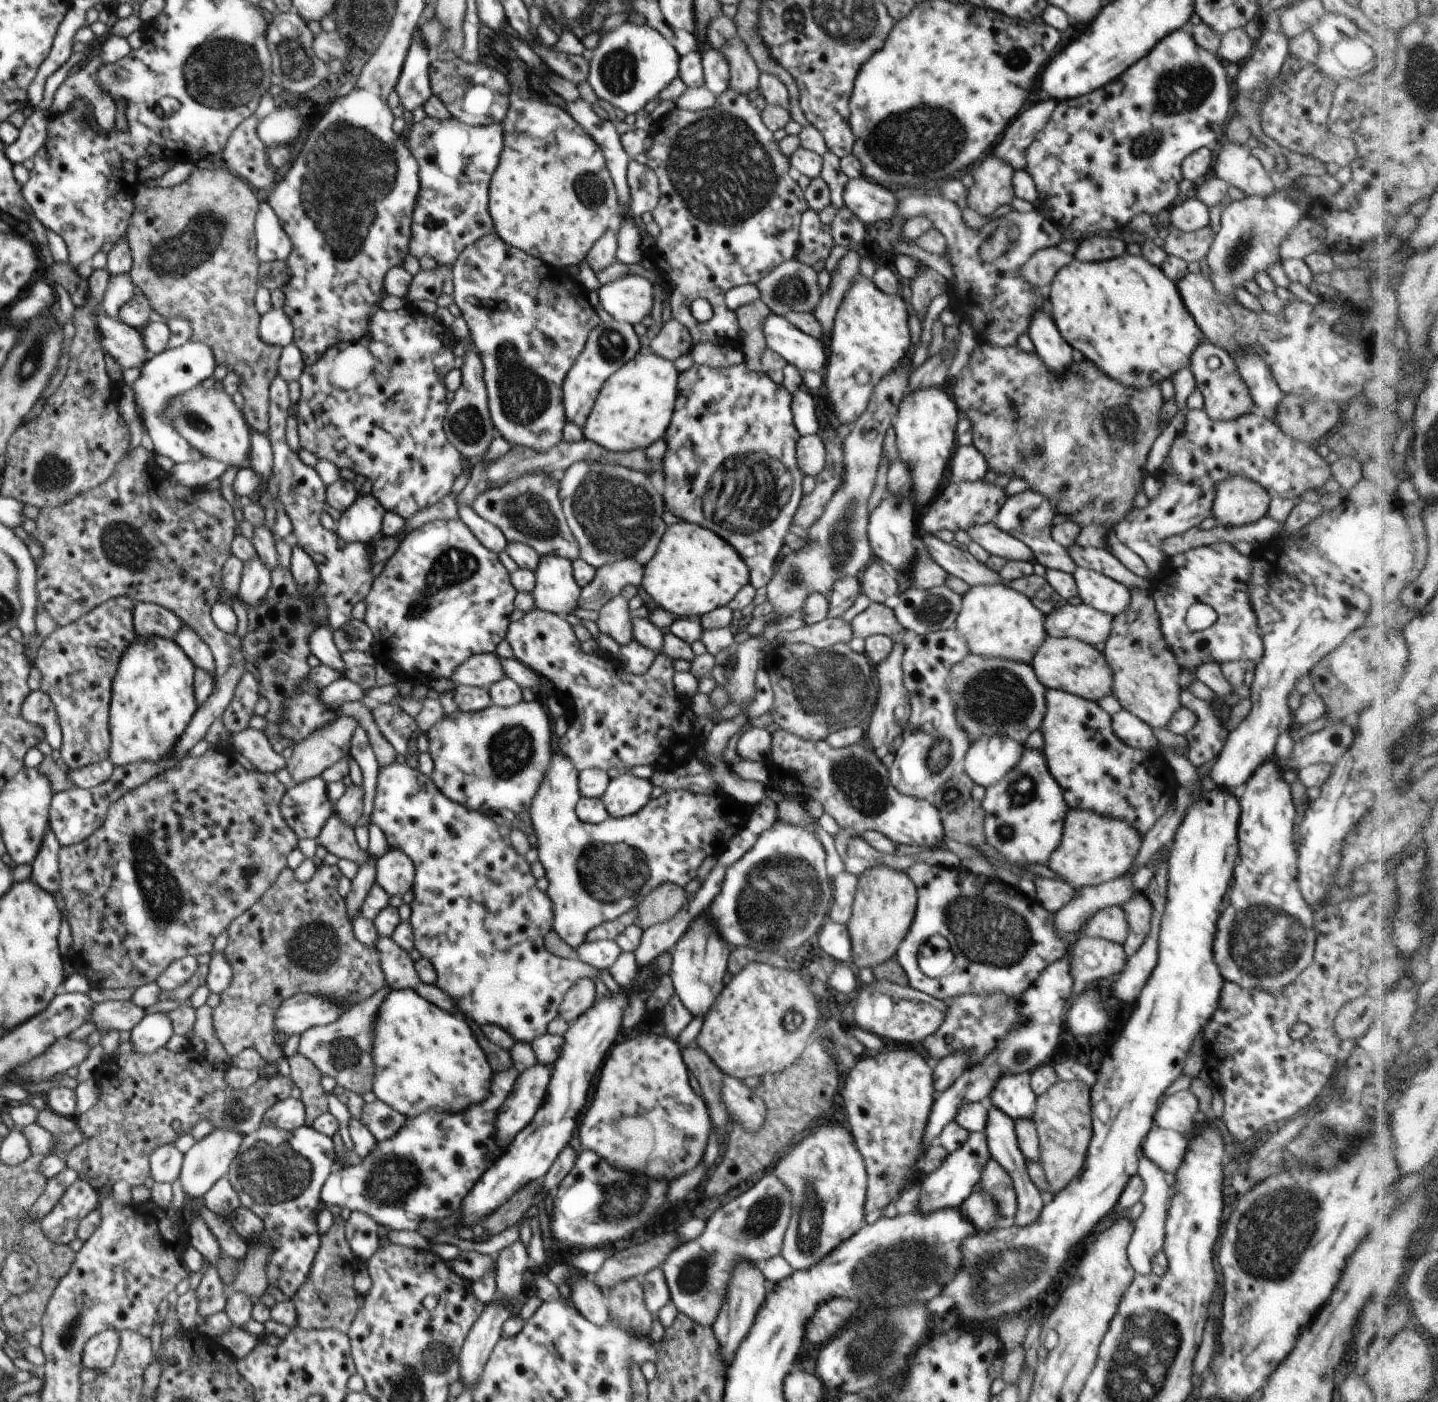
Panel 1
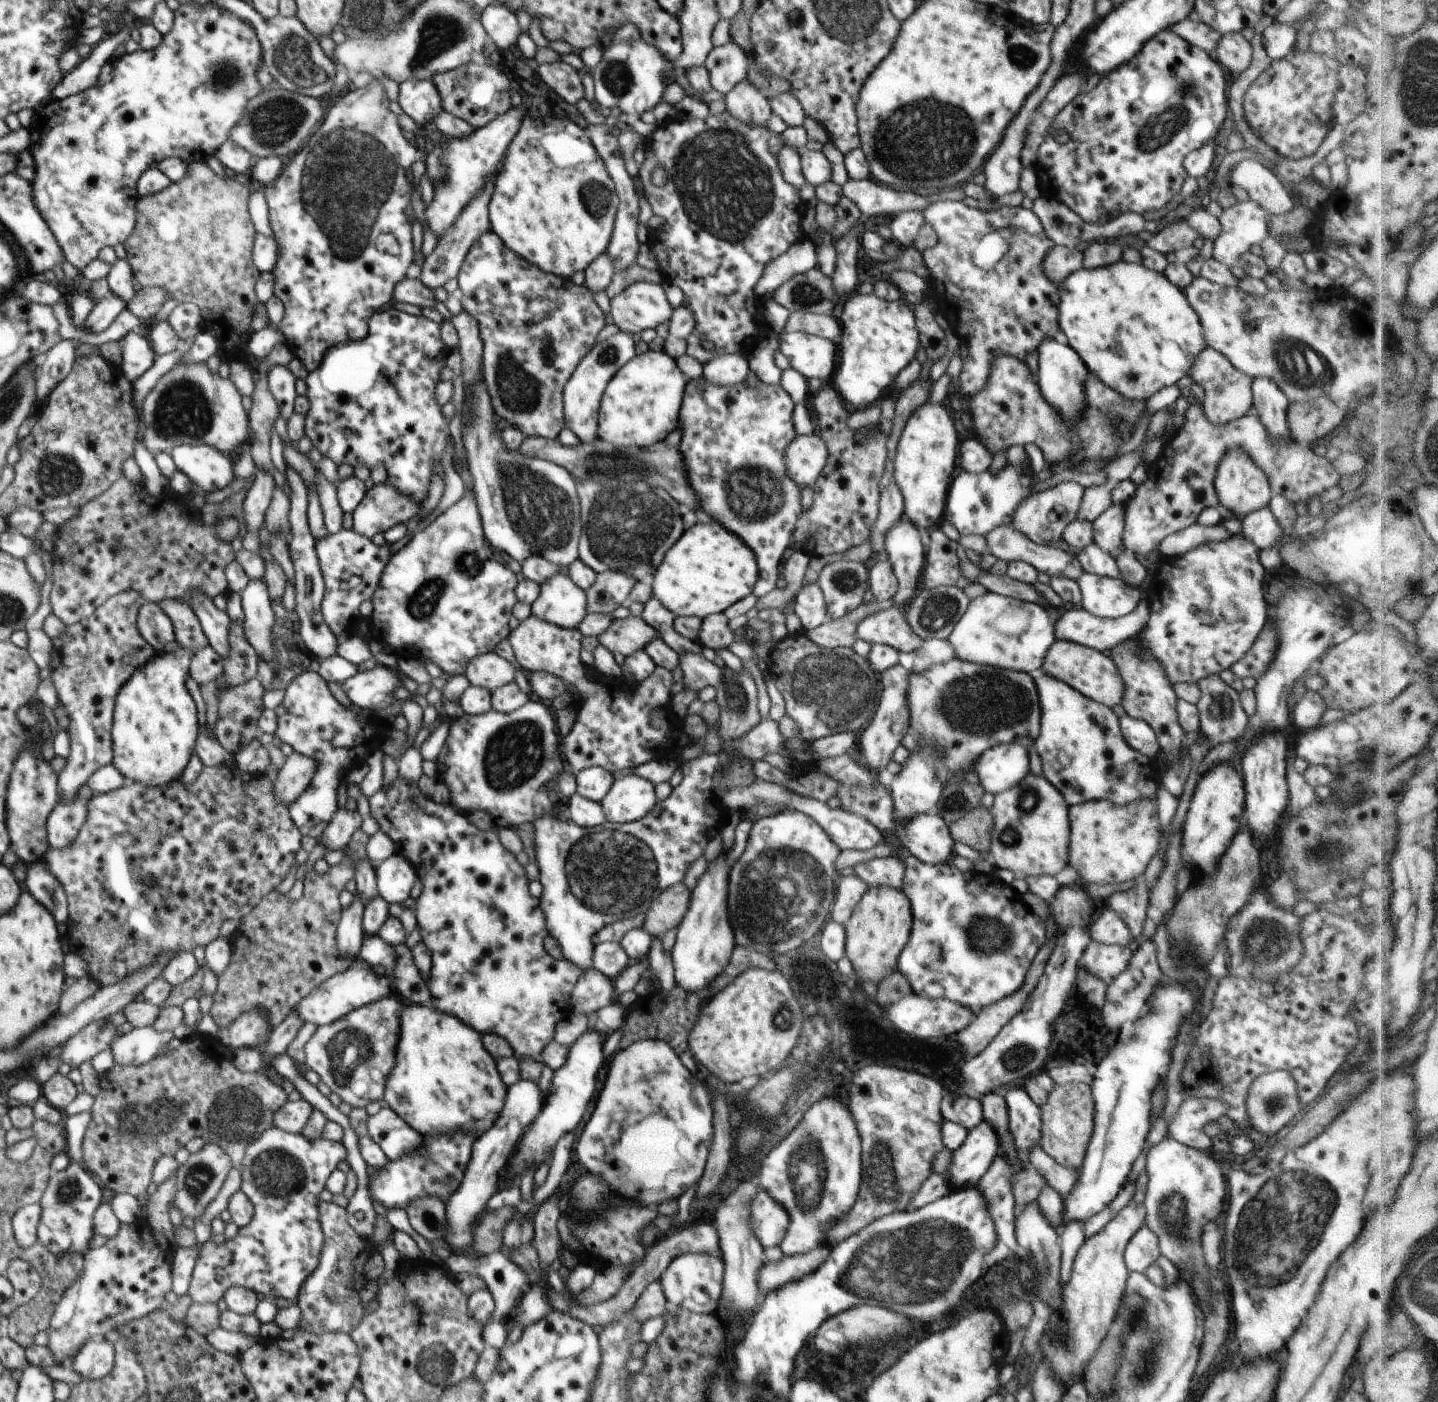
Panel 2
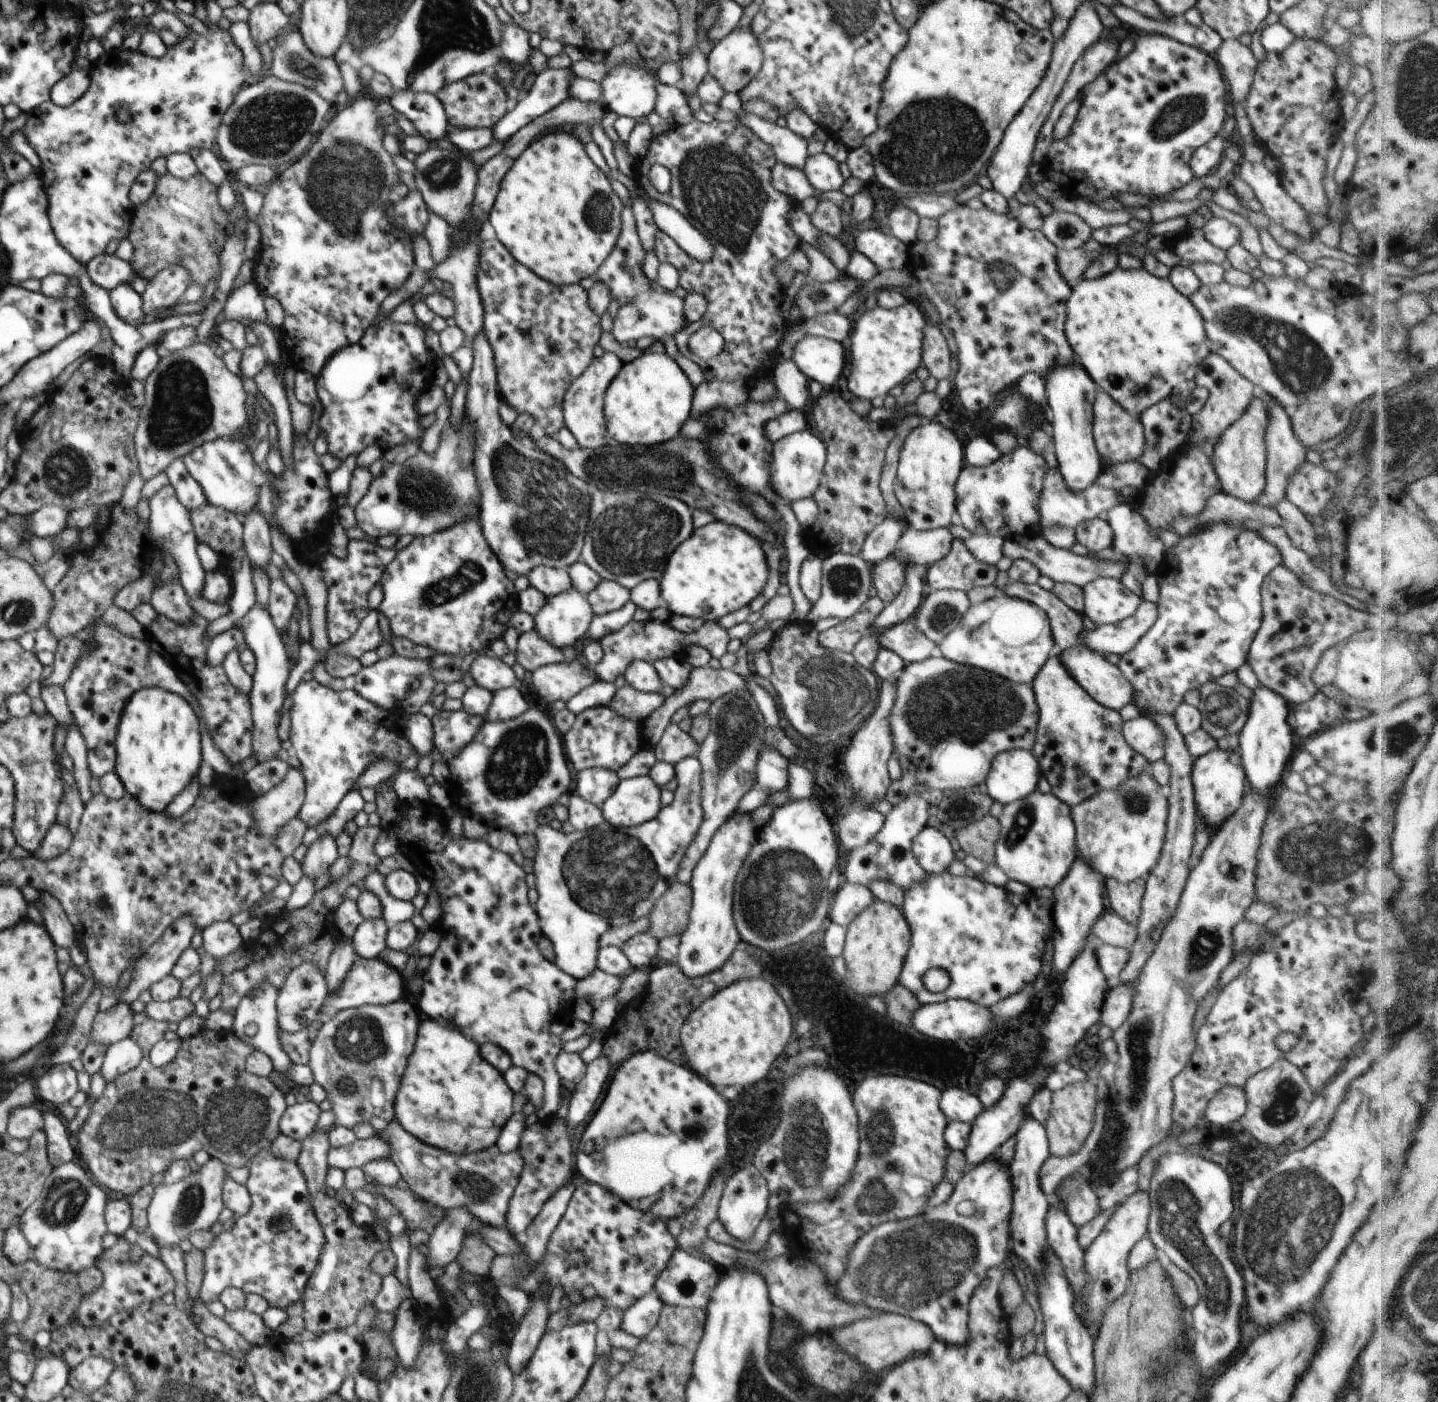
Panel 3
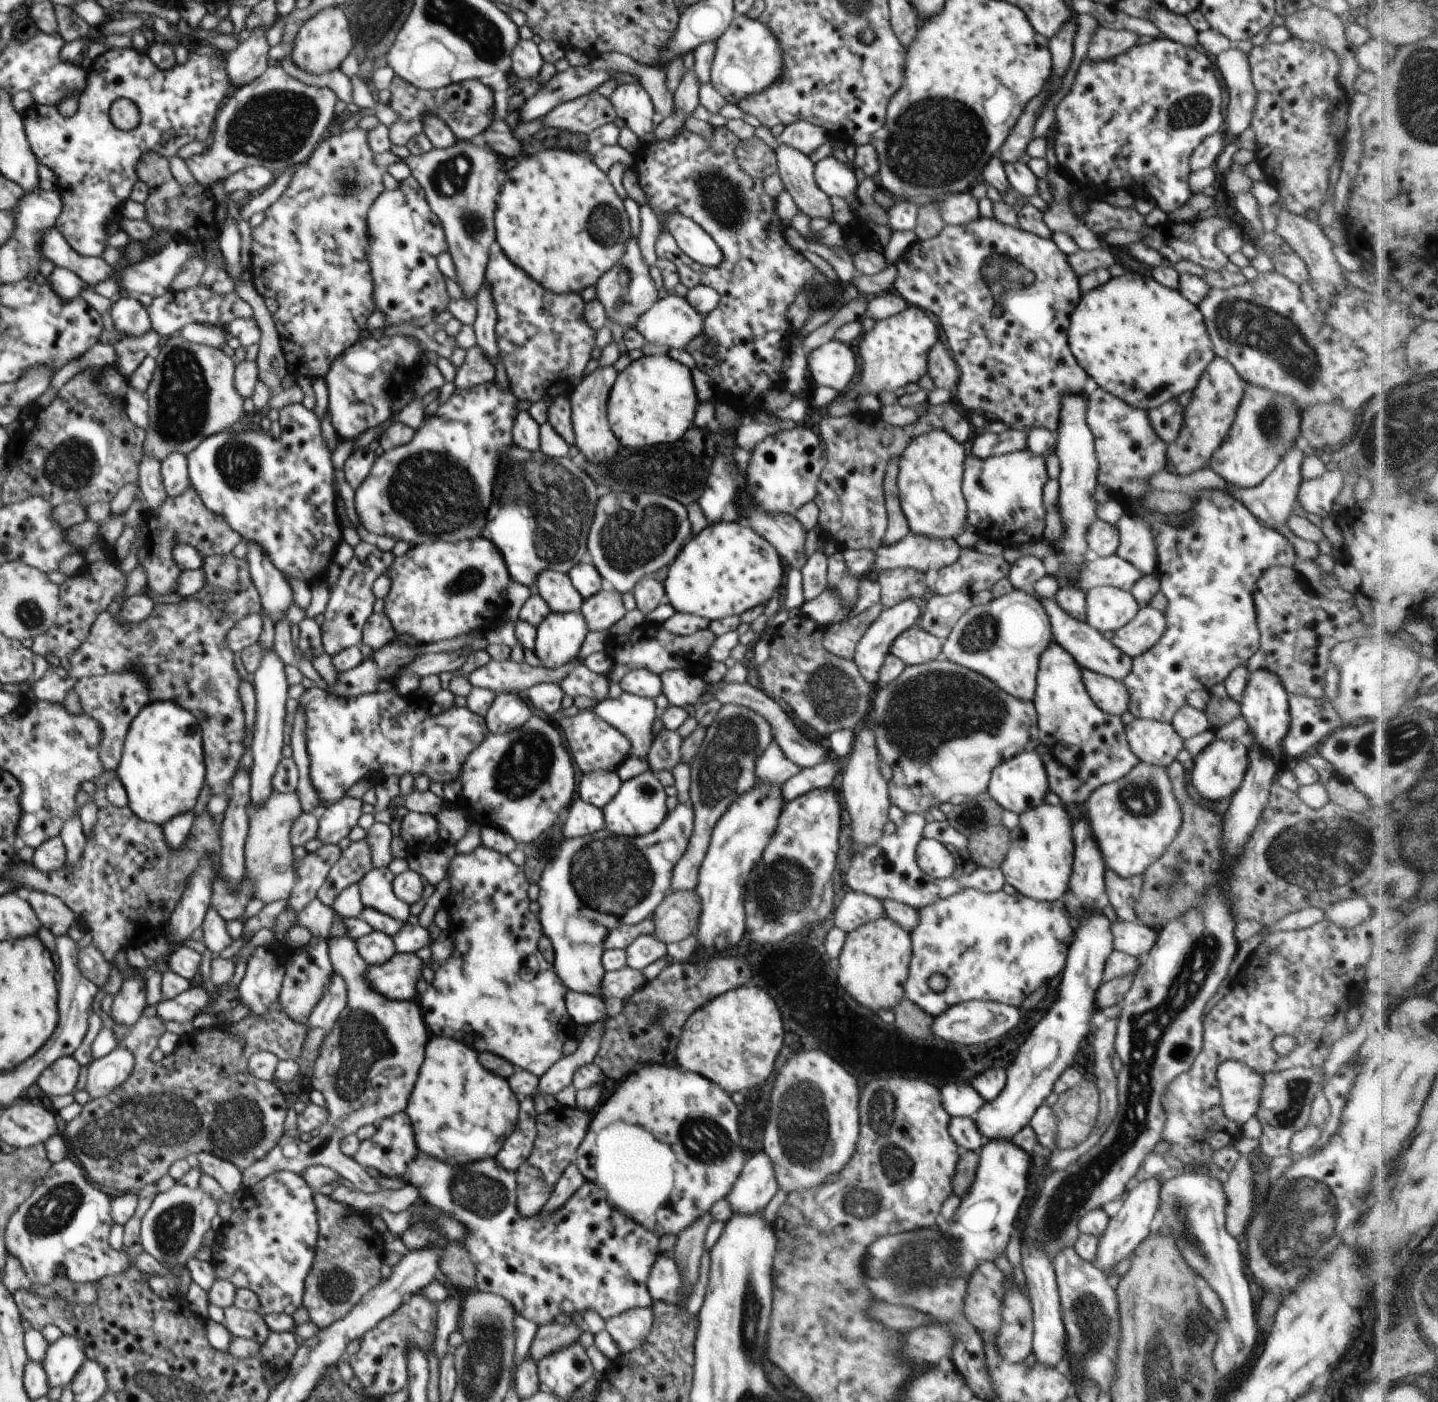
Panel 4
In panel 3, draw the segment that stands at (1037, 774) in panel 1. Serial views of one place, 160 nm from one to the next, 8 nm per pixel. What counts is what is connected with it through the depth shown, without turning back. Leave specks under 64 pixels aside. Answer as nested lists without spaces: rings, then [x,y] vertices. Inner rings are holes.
[[[1038,790],[1003,807],[1004,812],[998,818],[1001,829],[994,863],[1009,879],[1022,882],[1033,892],[1053,890],[1064,880],[1078,854],[1071,807],[1053,793],[1044,794]]]

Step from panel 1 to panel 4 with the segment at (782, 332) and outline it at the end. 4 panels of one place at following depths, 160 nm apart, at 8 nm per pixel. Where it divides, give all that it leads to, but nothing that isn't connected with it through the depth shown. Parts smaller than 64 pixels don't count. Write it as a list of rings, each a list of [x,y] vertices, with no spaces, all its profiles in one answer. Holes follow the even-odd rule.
[[[832,339],[811,353],[806,352],[810,374],[816,386],[835,388],[846,392],[858,366],[857,356],[845,343]]]

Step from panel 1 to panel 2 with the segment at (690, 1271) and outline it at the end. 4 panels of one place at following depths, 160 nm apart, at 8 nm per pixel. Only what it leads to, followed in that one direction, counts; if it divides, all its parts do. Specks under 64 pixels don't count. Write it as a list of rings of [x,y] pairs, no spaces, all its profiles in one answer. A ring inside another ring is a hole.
[[[761,1188],[751,1200],[750,1214],[754,1234],[763,1248],[778,1246],[790,1224],[787,1210]],[[686,1253],[672,1259],[659,1278],[668,1303],[698,1314],[716,1314],[723,1291],[723,1260],[706,1253]]]

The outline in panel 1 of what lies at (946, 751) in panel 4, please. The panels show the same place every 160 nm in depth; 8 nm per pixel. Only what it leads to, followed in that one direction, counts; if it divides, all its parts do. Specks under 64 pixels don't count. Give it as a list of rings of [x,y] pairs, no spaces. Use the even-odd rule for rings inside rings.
[[[970,653],[951,668],[947,684],[955,704],[959,725],[967,733],[971,744],[983,736],[1006,735],[1024,746],[1027,738],[1041,727],[1046,712],[1047,688],[1039,681],[1031,664],[986,658]]]

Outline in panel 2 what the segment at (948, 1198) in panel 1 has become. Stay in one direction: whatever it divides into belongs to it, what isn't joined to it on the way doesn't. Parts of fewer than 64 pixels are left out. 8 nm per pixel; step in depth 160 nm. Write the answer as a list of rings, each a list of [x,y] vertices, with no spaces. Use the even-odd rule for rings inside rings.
[[[984,1120],[968,1130],[962,1146],[953,1151],[952,1162],[943,1177],[951,1189],[976,1187],[999,1152],[999,1136],[992,1123]]]

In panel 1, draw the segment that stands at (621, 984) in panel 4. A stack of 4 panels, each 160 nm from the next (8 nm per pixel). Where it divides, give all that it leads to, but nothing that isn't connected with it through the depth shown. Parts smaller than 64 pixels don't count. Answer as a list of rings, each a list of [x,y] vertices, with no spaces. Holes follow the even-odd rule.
[[[588,977],[581,978],[572,985],[559,1006],[559,1016],[566,1022],[574,1022],[583,1015],[596,1000],[596,985]]]

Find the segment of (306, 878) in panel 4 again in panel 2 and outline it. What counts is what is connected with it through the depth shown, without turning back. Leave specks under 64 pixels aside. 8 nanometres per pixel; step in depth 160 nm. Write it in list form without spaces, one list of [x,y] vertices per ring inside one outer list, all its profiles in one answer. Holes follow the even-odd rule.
[[[338,809],[317,841],[321,842],[328,851],[344,849],[349,844],[354,831],[360,828],[363,819],[357,811]]]

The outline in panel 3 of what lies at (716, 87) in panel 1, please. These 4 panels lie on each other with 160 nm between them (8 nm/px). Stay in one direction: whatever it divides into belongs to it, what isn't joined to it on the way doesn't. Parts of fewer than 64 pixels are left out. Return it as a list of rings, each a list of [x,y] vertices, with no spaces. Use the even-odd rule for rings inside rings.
[[[736,27],[721,38],[707,56],[707,69],[726,93],[738,94],[751,83],[763,67],[763,50],[750,28]]]

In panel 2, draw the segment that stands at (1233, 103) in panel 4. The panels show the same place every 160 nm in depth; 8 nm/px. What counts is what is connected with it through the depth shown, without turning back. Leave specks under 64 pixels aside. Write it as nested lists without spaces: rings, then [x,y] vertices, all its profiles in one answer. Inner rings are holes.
[[[1230,33],[1221,37],[1214,56],[1229,77],[1238,78],[1252,62],[1252,46],[1242,33]]]

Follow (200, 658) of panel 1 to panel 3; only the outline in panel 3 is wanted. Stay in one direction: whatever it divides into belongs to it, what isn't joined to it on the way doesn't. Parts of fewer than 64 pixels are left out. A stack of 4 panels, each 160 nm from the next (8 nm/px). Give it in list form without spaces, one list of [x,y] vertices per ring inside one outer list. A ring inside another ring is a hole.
[[[178,578],[156,585],[153,588],[149,603],[157,614],[167,616],[179,624],[189,624],[194,610],[190,607],[188,599],[189,596]]]

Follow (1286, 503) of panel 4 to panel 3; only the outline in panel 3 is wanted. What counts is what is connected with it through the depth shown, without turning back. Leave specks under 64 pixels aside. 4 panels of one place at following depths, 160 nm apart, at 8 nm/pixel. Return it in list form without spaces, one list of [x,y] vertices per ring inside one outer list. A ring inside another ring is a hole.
[[[1262,394],[1267,404],[1267,413],[1269,416],[1267,432],[1265,433],[1265,443],[1267,446],[1267,459],[1265,464],[1265,489],[1260,494],[1259,499],[1254,503],[1258,503],[1263,507],[1274,509],[1275,506],[1285,498],[1286,487],[1289,478],[1299,469],[1299,466],[1305,461],[1305,446],[1299,441],[1294,434],[1291,417],[1276,400],[1272,399],[1268,394]]]

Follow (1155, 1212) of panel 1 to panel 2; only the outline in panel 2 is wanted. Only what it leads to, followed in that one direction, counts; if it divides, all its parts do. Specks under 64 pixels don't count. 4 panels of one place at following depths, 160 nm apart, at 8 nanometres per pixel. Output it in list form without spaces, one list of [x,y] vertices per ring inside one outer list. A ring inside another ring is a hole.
[[[1144,1224],[1129,1240],[1124,1258],[1130,1272],[1146,1274],[1147,1268],[1160,1255],[1158,1237]]]

